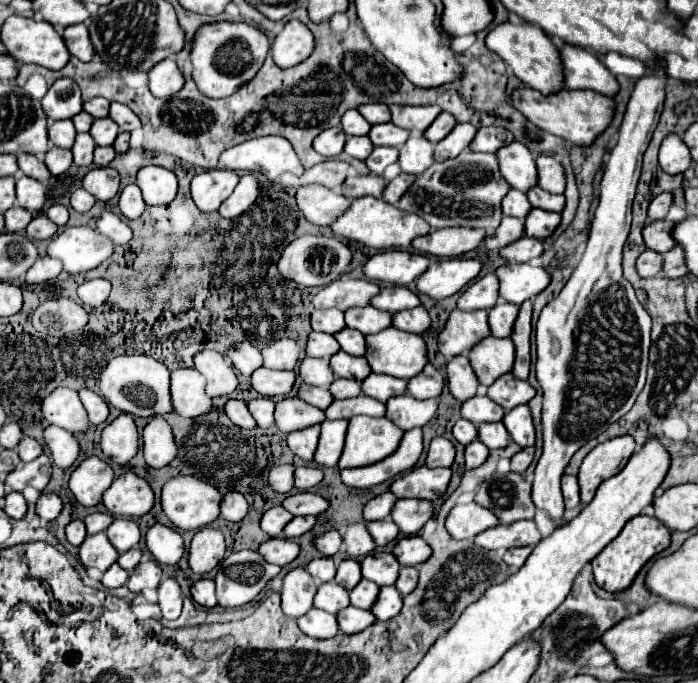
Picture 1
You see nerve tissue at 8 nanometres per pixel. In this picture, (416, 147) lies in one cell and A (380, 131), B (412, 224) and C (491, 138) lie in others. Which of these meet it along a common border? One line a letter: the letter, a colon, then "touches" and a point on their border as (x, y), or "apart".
A: touches (406, 140)
B: apart
C: apart

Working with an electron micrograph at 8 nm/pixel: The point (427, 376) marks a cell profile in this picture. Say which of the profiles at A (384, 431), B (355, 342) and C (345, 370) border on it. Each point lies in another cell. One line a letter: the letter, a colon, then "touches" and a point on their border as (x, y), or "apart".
A: apart
B: apart
C: apart

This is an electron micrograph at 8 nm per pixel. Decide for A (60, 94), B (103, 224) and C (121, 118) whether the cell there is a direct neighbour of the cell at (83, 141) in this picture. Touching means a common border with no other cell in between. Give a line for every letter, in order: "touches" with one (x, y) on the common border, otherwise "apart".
A: apart
B: apart
C: apart

